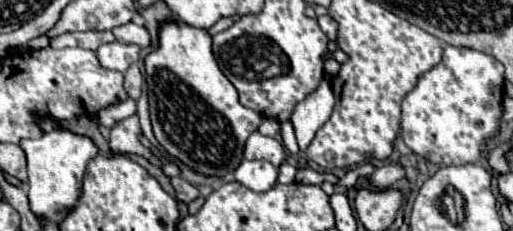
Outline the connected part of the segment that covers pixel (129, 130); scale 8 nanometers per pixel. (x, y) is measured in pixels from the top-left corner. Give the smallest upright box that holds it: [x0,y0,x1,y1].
[111,113,161,165]

